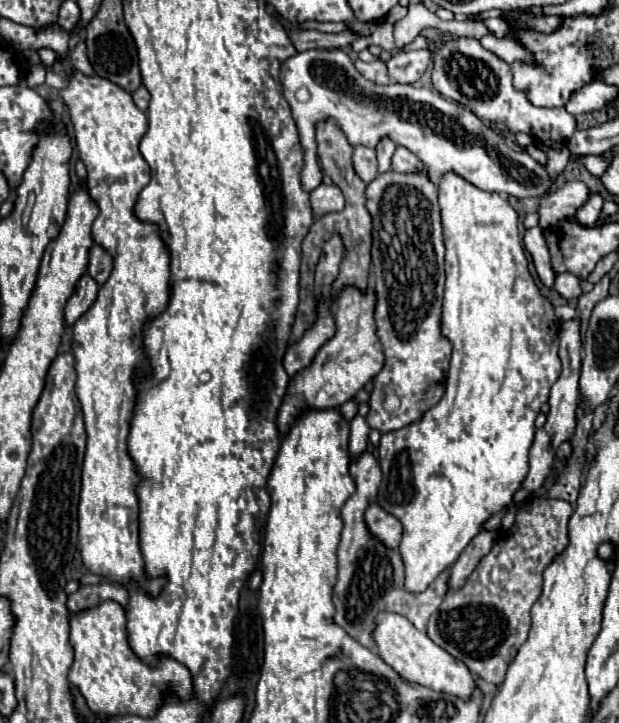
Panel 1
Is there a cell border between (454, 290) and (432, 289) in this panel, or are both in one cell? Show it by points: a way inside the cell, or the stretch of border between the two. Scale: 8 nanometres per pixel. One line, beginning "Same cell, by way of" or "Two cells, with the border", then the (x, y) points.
Two cells, with the border (448, 370), (453, 346), (441, 331), (443, 291), (446, 279), (445, 241), (441, 210)

